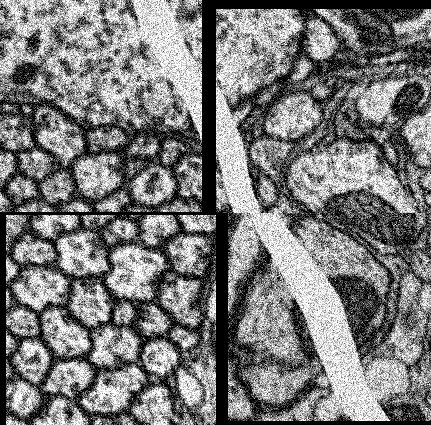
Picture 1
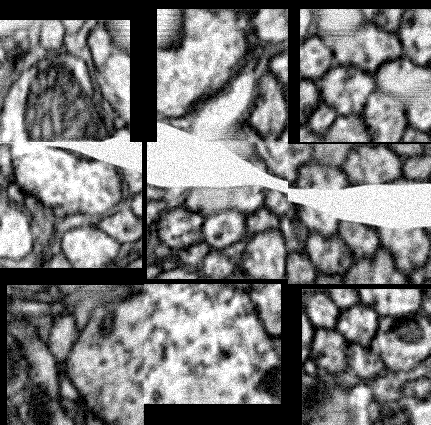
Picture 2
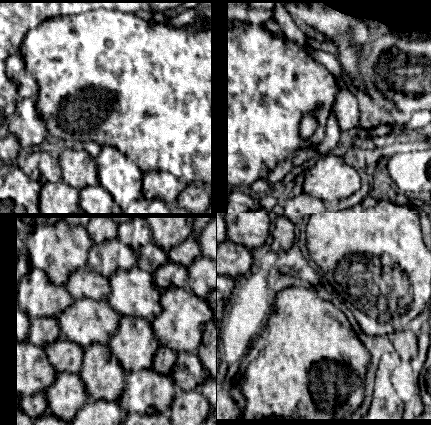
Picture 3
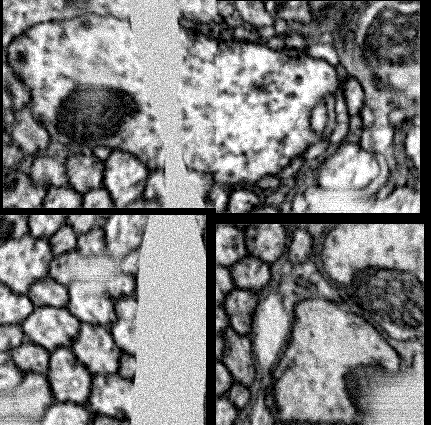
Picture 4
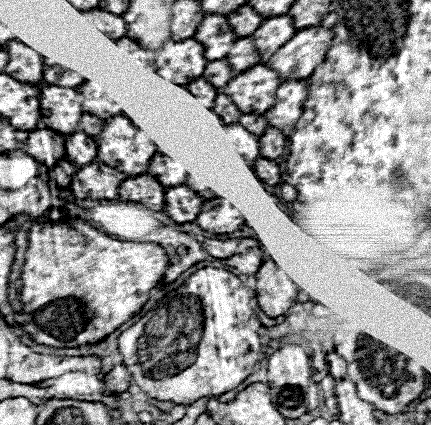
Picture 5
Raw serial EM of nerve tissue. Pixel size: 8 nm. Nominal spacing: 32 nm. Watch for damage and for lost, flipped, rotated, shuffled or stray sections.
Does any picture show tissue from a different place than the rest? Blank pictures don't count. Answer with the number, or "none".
none

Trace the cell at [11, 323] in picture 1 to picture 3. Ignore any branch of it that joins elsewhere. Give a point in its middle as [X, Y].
[65, 355]

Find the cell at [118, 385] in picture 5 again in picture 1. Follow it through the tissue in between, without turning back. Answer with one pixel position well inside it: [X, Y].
[423, 267]

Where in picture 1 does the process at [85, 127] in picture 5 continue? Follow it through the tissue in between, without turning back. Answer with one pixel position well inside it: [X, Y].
[124, 315]

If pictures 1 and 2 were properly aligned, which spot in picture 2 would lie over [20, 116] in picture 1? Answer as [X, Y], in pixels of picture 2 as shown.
[318, 365]

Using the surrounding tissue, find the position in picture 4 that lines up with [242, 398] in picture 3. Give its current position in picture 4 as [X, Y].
[277, 408]

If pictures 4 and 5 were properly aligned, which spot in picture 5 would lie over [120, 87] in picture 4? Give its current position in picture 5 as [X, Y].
[405, 35]

